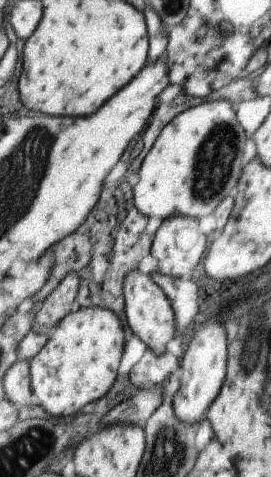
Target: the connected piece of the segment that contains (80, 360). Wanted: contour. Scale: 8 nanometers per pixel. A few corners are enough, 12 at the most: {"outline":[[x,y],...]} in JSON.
{"outline":[[80,306],[30,361],[34,395],[68,420],[112,390],[125,322]]}

